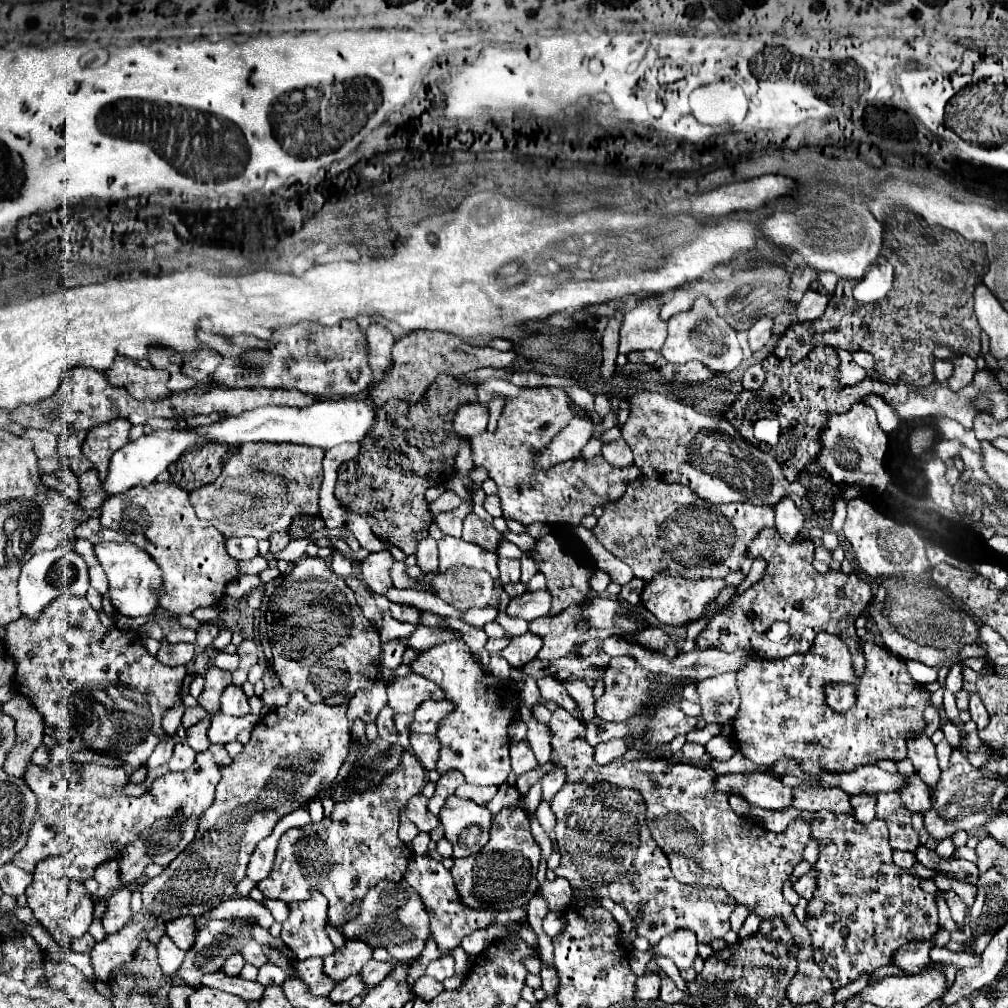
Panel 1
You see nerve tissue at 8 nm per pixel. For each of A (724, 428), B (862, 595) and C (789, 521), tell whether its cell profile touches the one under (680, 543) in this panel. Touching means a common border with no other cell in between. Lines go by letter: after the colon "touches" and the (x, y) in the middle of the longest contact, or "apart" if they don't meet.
A: touches (702, 497)
B: touches (757, 536)
C: touches (774, 516)

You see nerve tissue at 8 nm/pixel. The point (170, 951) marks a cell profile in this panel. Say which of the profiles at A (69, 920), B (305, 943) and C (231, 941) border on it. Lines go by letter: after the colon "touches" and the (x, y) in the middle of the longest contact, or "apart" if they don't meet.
A: apart
B: apart
C: touches (180, 964)

